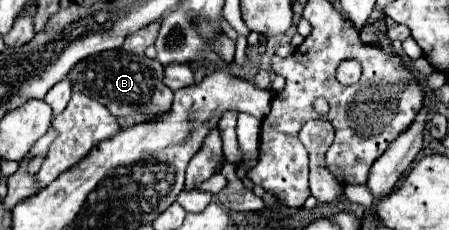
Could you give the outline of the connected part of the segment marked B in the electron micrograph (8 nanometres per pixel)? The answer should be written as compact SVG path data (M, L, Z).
M122 48L106 50L80 60L68 72L68 80L72 82L74 92L82 92L104 104L122 128L152 120L164 114L172 104L172 90L162 82L162 64L144 54L128 54Z

